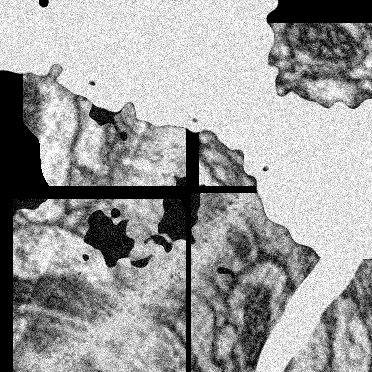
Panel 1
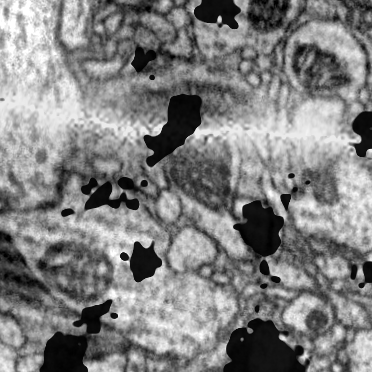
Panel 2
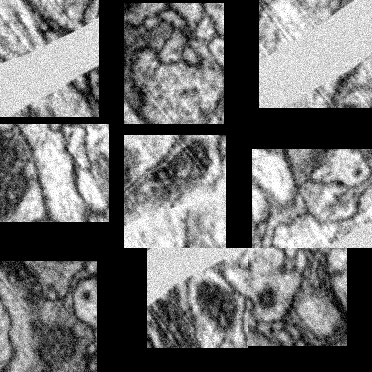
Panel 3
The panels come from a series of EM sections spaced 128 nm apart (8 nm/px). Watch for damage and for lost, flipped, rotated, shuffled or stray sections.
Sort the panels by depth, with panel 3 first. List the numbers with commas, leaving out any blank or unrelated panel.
3, 1, 2

